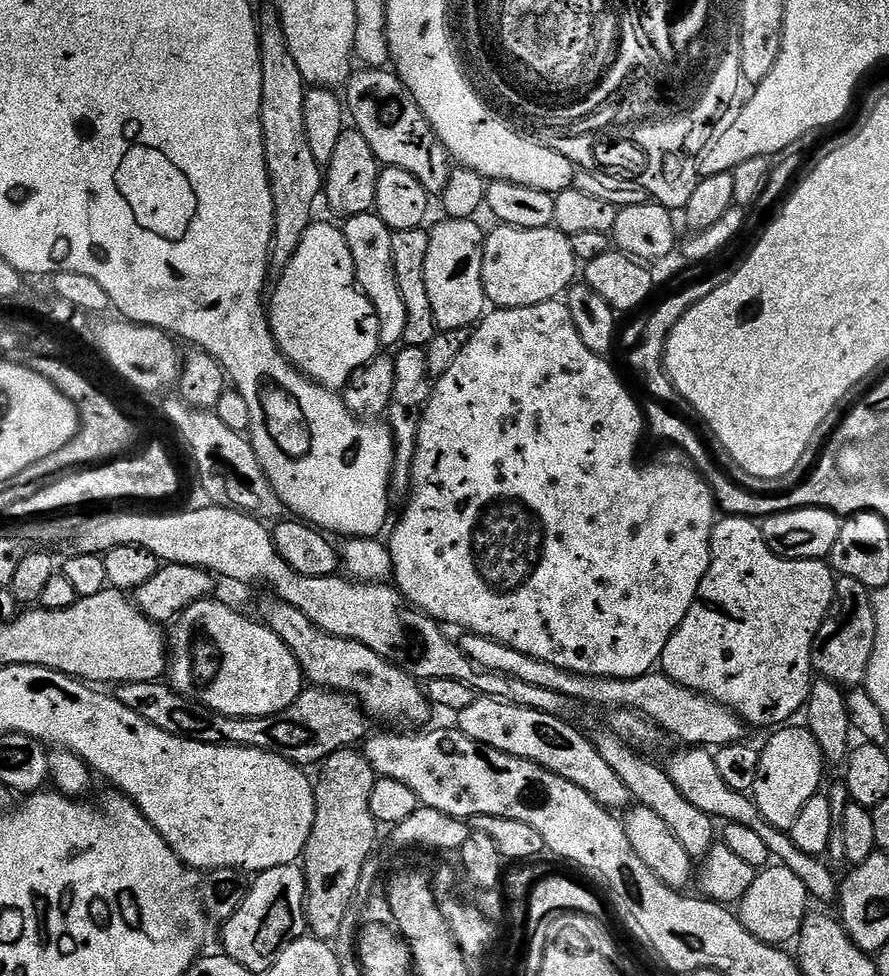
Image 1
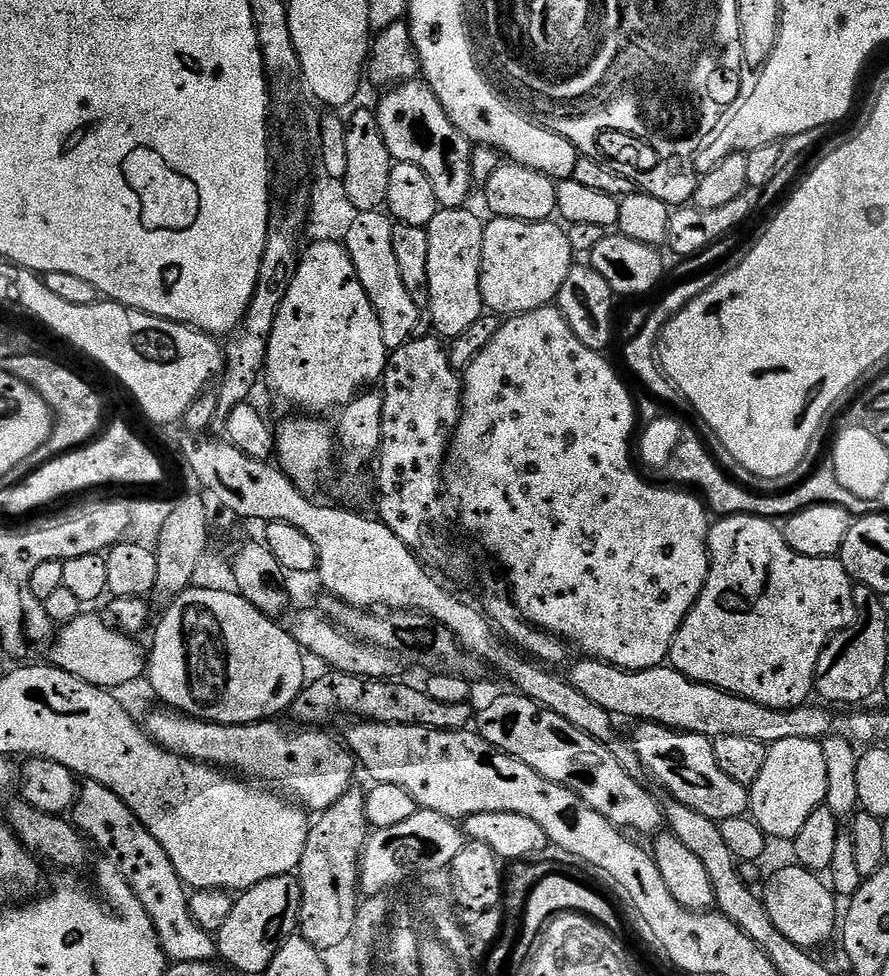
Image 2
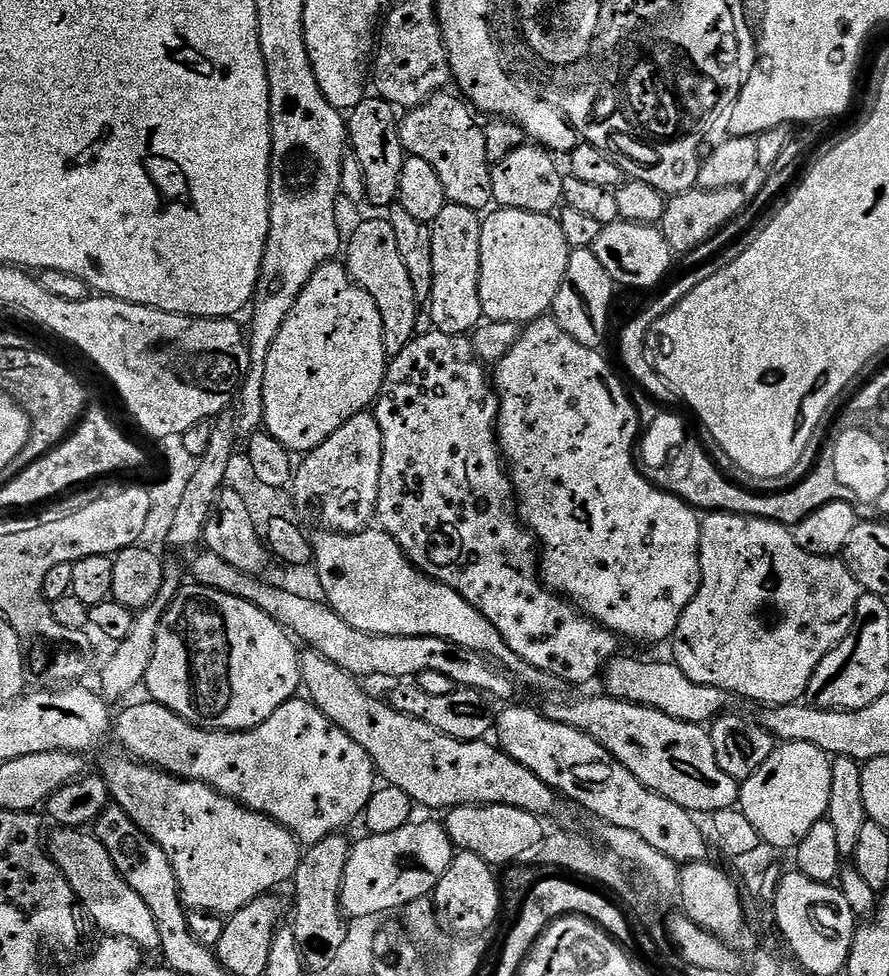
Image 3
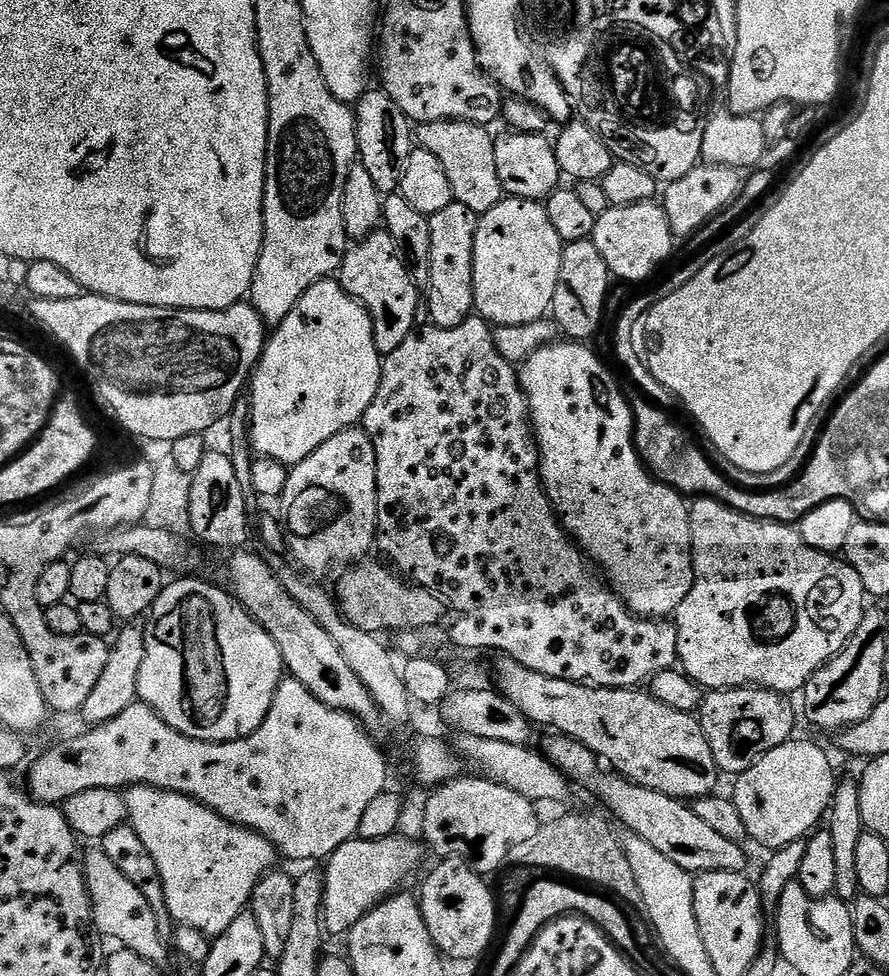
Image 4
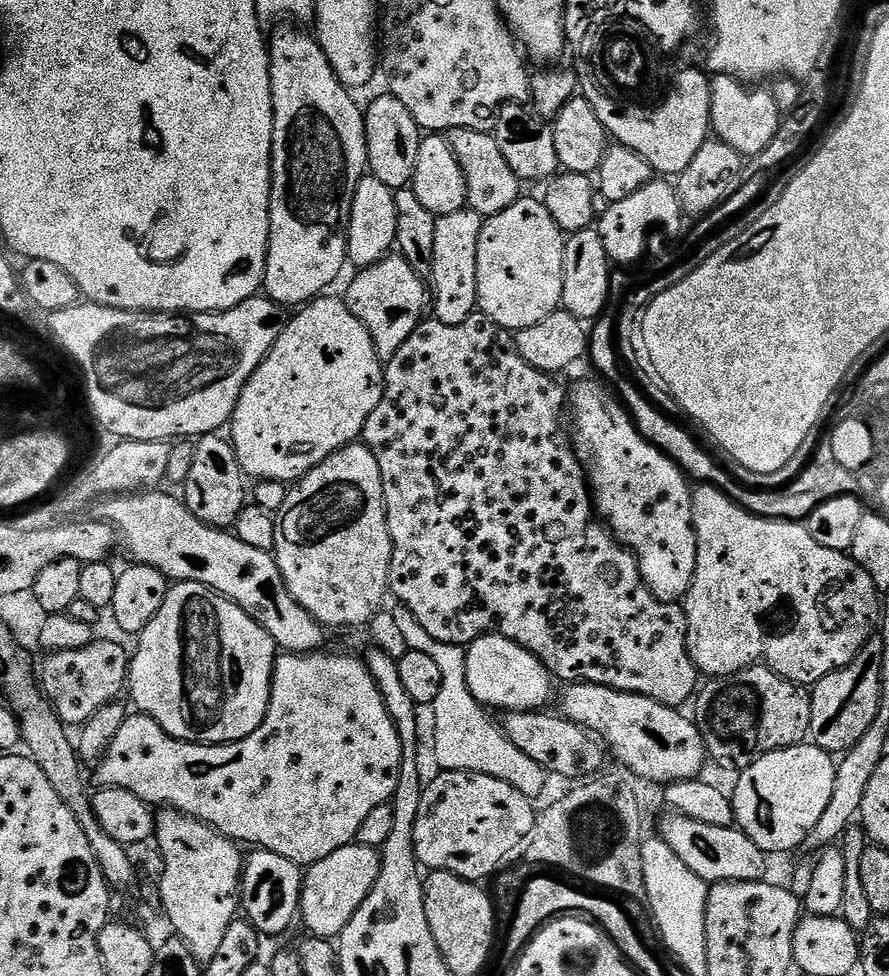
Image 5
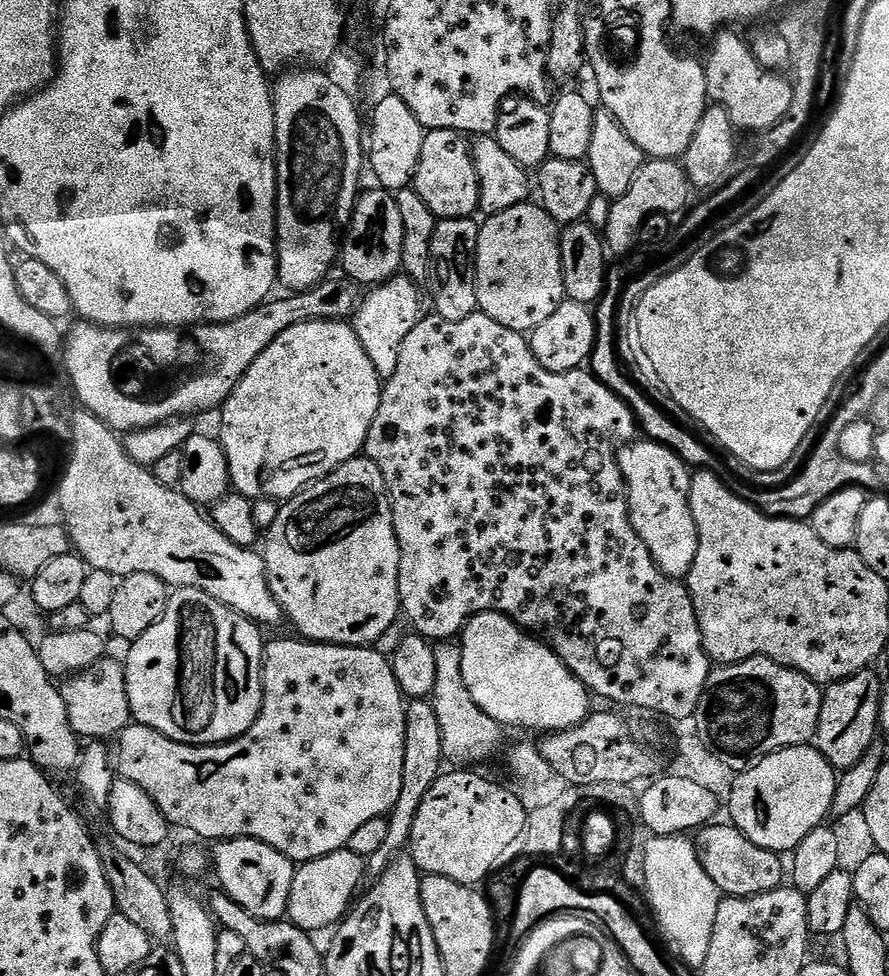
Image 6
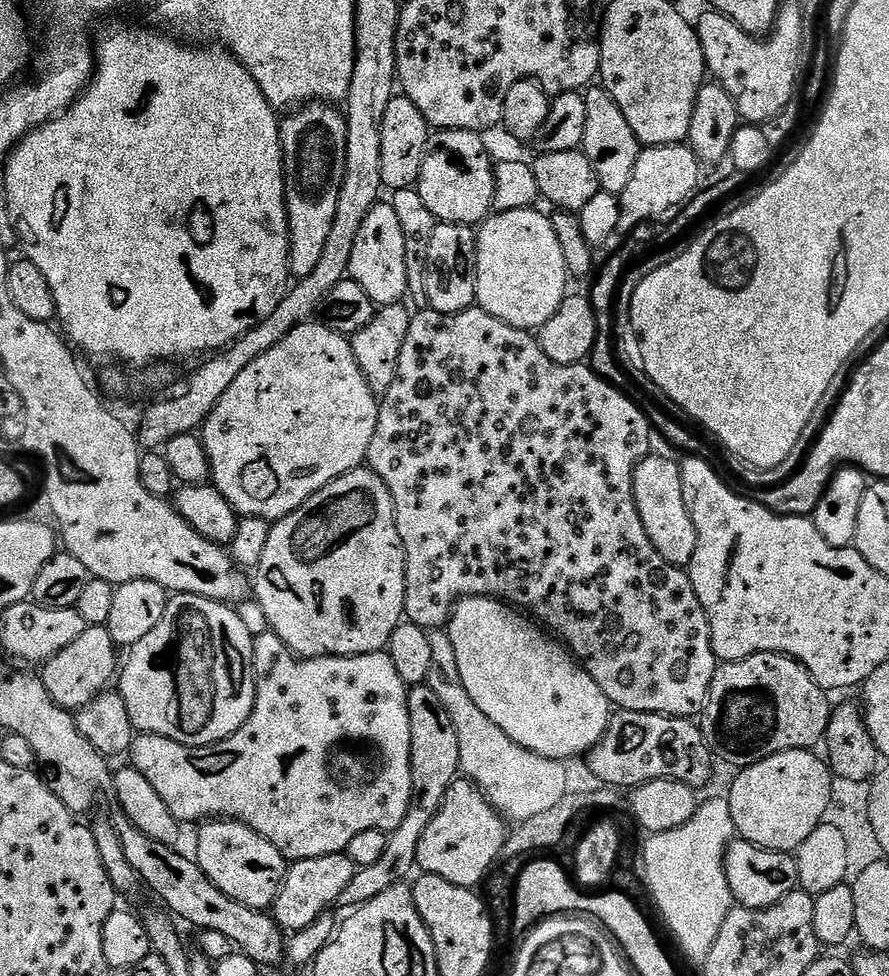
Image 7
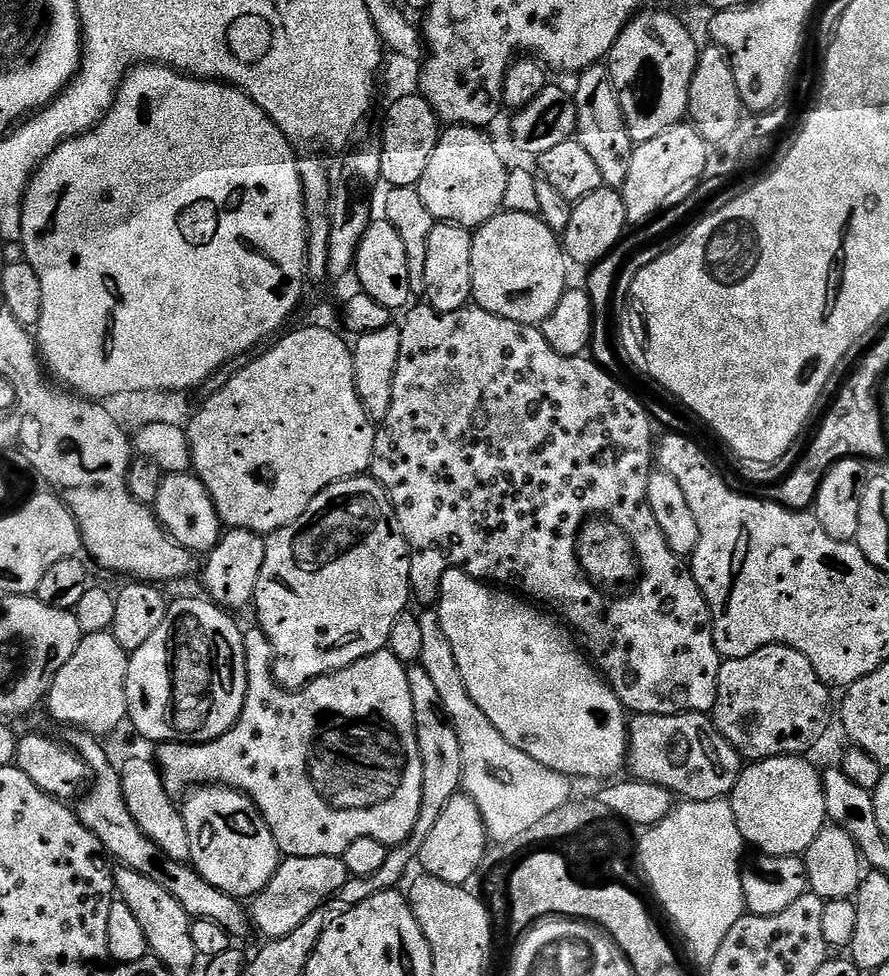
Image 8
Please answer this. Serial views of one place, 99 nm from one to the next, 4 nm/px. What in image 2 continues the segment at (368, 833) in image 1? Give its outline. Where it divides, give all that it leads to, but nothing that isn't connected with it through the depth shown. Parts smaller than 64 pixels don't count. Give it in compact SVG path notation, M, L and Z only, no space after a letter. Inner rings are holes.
M349 790L334 806L319 813L308 829L306 850L302 850L298 879L302 890L299 935L322 954L349 937L356 908L362 901L360 855L370 835L363 791Z

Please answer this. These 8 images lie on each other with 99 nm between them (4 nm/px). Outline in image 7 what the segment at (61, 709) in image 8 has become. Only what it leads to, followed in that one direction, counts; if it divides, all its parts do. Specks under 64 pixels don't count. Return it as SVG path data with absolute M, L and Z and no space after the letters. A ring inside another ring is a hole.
M85 627L84 632L78 634L78 638L74 638L74 642L70 642L70 646L58 650L58 654L54 654L54 658L44 661L42 665L42 679L46 690L50 690L50 698L54 698L54 702L58 702L58 706L69 710L79 710L85 708L90 702L94 702L94 698L98 698L102 693L109 691L111 684L108 683L111 680L113 683L117 679L118 660L116 664L116 652L118 653L118 645L114 642L114 638L110 638L107 627Z

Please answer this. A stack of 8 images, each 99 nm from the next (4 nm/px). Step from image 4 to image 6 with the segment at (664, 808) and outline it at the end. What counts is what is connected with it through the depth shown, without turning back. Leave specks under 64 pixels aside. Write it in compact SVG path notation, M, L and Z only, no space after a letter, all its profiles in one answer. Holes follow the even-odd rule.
M713 822L697 831L694 836L698 862L710 874L714 886L718 886L724 896L753 896L766 894L781 887L786 880L786 864L781 853L771 852L762 846L754 846L731 823Z

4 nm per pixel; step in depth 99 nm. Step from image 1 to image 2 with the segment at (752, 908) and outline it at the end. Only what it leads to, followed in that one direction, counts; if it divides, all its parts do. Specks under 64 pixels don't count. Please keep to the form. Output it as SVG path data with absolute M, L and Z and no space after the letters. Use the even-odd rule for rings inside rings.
M799 864L791 865L778 869L769 878L764 892L762 891L762 899L774 926L800 948L810 950L824 943L831 936L835 926L837 929L838 900L829 885L817 873Z

